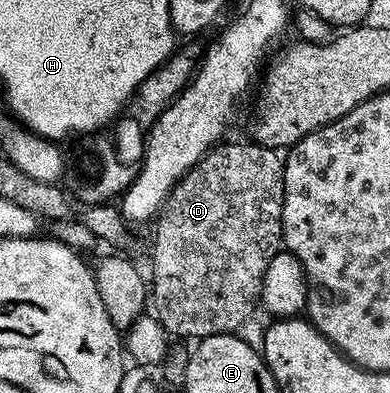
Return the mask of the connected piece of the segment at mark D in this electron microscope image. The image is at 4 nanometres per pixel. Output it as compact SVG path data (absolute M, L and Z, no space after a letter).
M220 143L212 147L193 168L184 175L167 196L167 202L159 211L154 222L155 246L151 249L151 269L155 272L153 281L153 305L156 305L159 322L167 328L168 334L175 337L195 337L202 339L218 333L235 333L246 323L260 304L263 296L263 276L269 271L269 263L281 252L283 245L283 163L284 158L274 148L267 148L256 143L249 145L227 145Z

